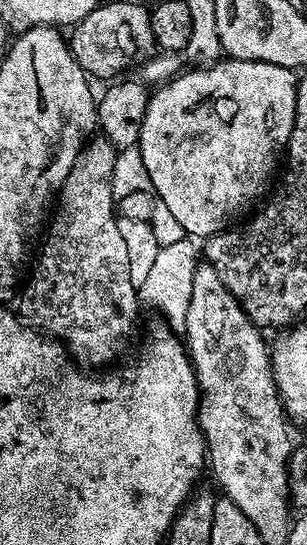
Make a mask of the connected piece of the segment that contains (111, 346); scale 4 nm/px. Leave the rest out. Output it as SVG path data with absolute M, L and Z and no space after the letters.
M96 137L78 152L74 168L70 168L66 180L60 186L58 205L51 215L50 225L43 239L44 251L41 252L28 283L27 278L23 283L22 293L18 298L21 310L19 313L35 329L63 343L69 355L84 368L100 368L96 366L114 361L123 352L124 345L136 326L136 313L142 309L138 289L131 283L129 253L119 232L118 214L114 209L111 190L118 150L107 138Z

